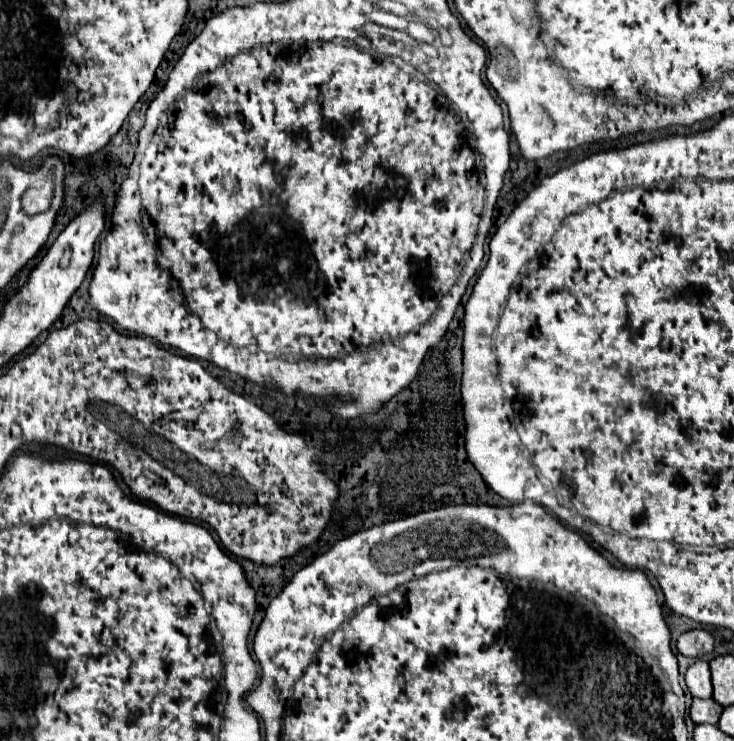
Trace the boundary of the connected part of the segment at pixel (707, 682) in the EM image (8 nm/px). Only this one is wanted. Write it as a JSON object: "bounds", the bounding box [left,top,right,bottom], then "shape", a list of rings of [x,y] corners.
{"bounds":[685,660,713,698],"shape":[[[695,660],[689,666],[685,680],[687,680],[687,688],[693,698],[711,698],[711,692],[713,692],[711,672],[709,672],[709,664],[705,660]]]}

